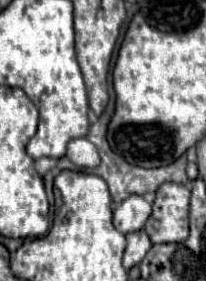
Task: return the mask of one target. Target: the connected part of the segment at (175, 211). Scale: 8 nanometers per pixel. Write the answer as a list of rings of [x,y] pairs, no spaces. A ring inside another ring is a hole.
[[[164,183],[156,191],[146,233],[152,243],[180,243],[188,237],[190,189],[180,183]]]

